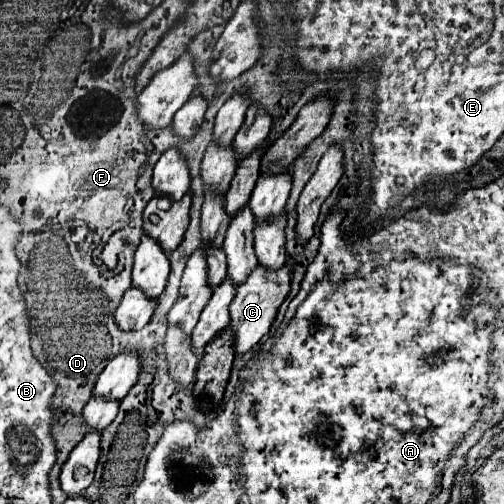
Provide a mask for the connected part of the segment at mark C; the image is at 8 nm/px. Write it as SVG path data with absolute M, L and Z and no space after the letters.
M258 265L250 273L250 277L238 287L238 293L230 305L230 317L232 317L230 329L234 331L238 357L248 353L270 331L270 325L276 319L276 311L288 297L288 291L290 291L290 269L286 269L286 265L278 271L262 269L262 265Z

